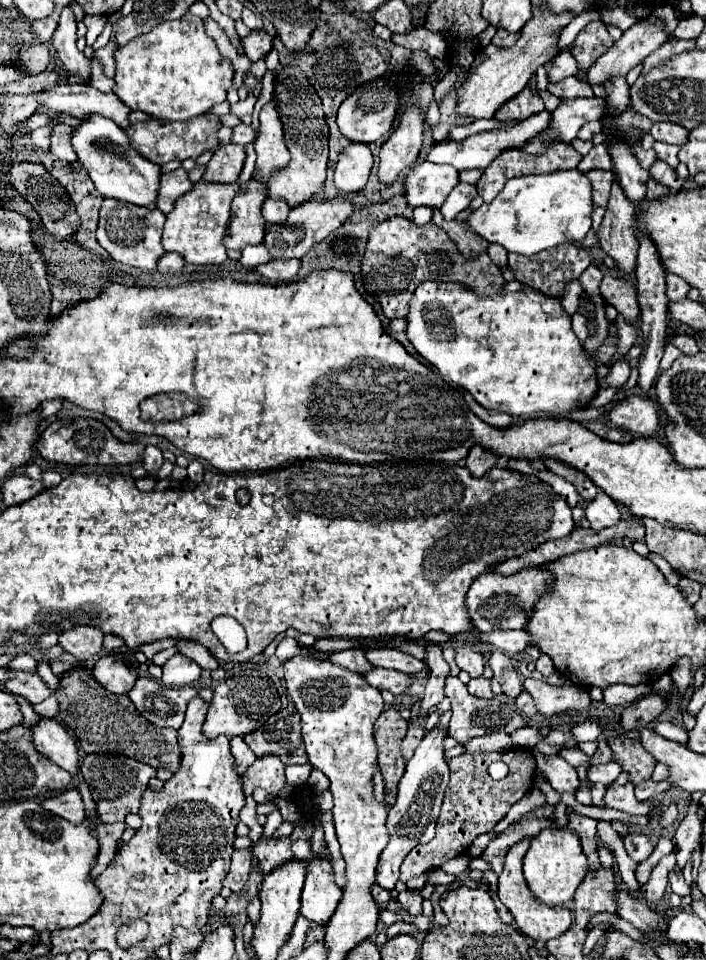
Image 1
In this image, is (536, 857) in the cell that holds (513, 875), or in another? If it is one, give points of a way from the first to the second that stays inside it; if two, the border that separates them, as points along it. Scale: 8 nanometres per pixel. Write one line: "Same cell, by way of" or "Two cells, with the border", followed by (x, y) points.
Two cells, with the border (530, 839), (530, 846), (523, 860), (523, 872), (529, 890), (535, 895), (537, 900), (544, 902), (547, 906), (569, 906)

